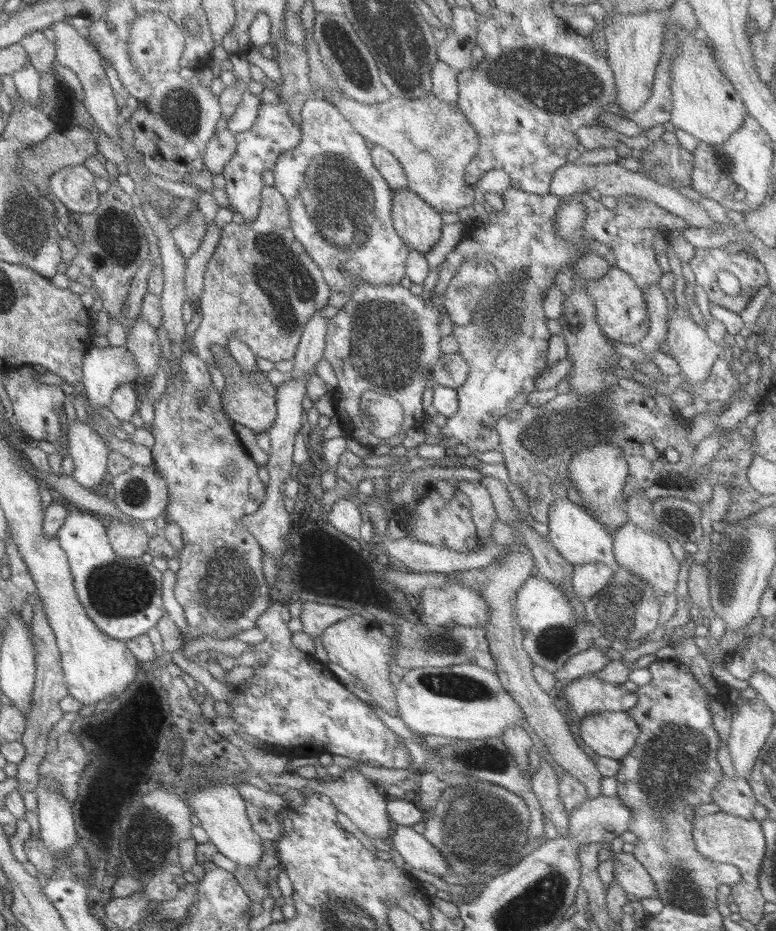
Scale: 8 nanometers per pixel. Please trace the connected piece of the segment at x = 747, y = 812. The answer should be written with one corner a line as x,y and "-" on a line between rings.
722,772
720,775
717,787
709,791
711,802
718,806
721,812
744,820
753,820
752,810
755,808
756,800
746,780
737,776
729,779

